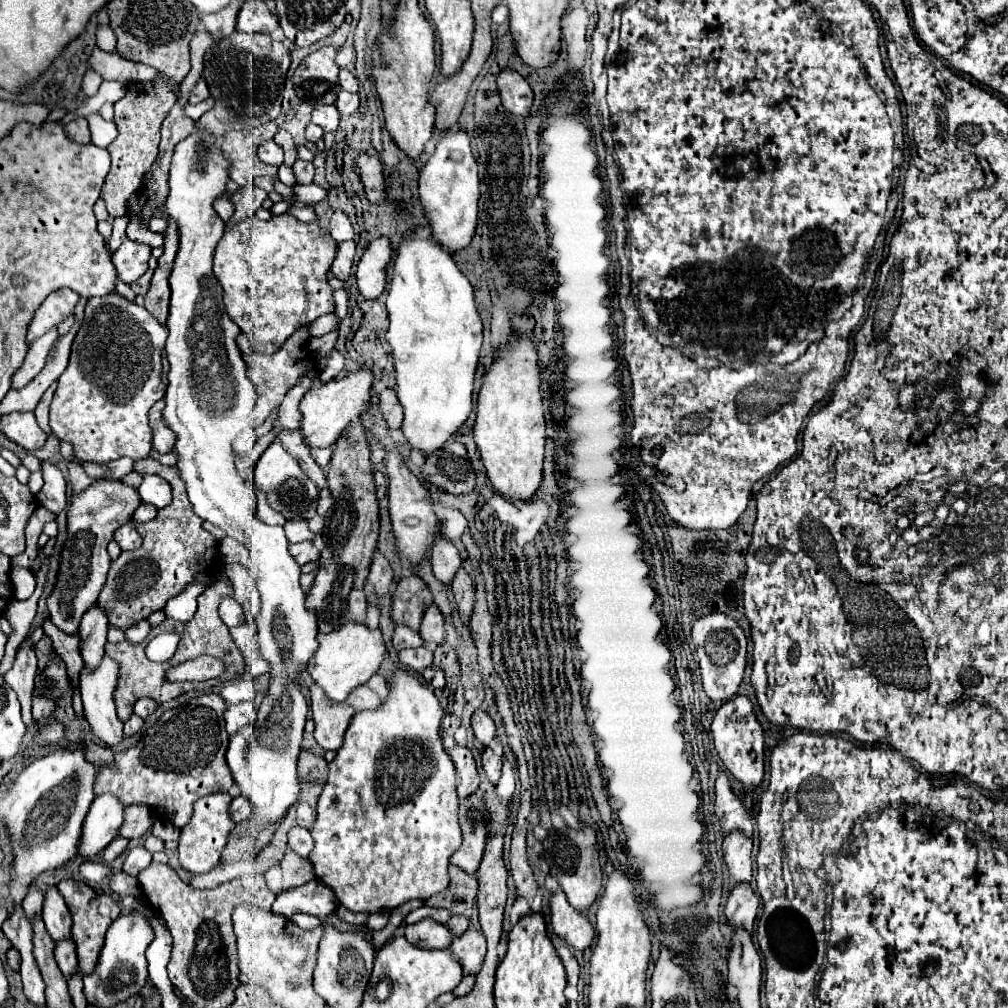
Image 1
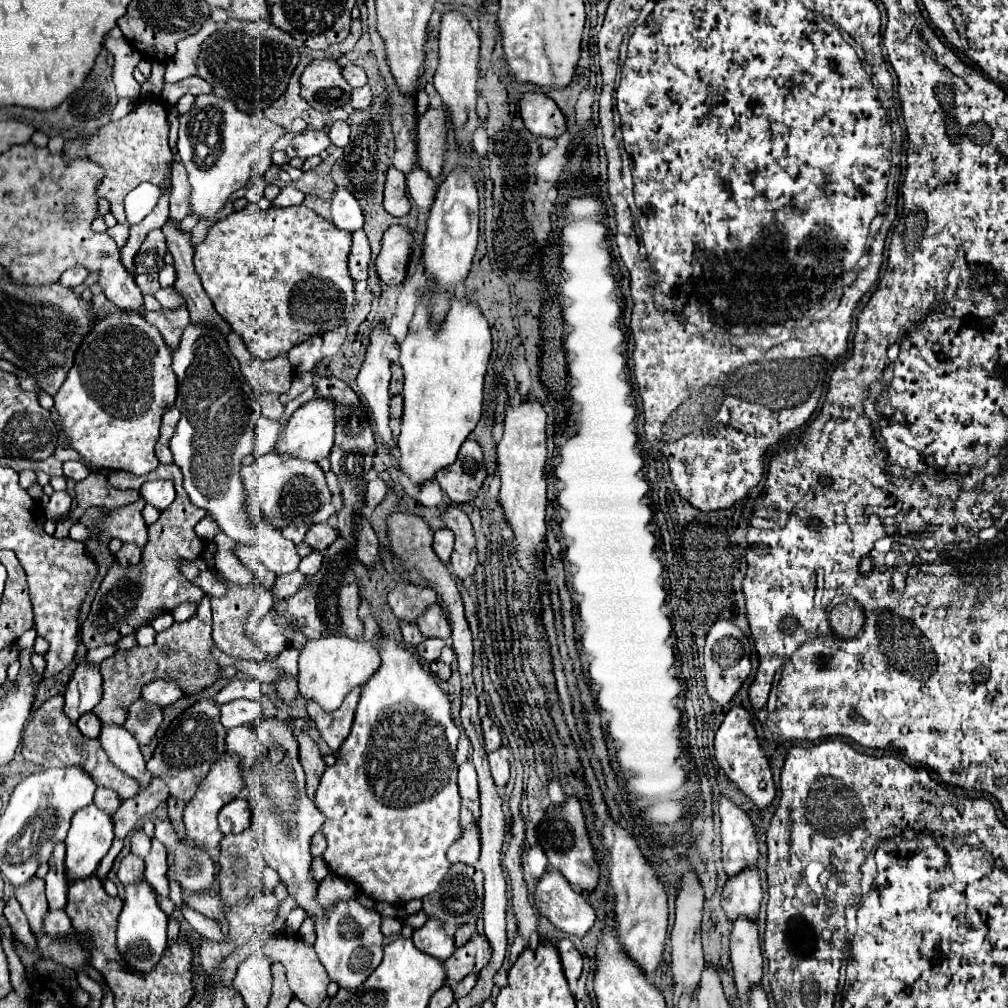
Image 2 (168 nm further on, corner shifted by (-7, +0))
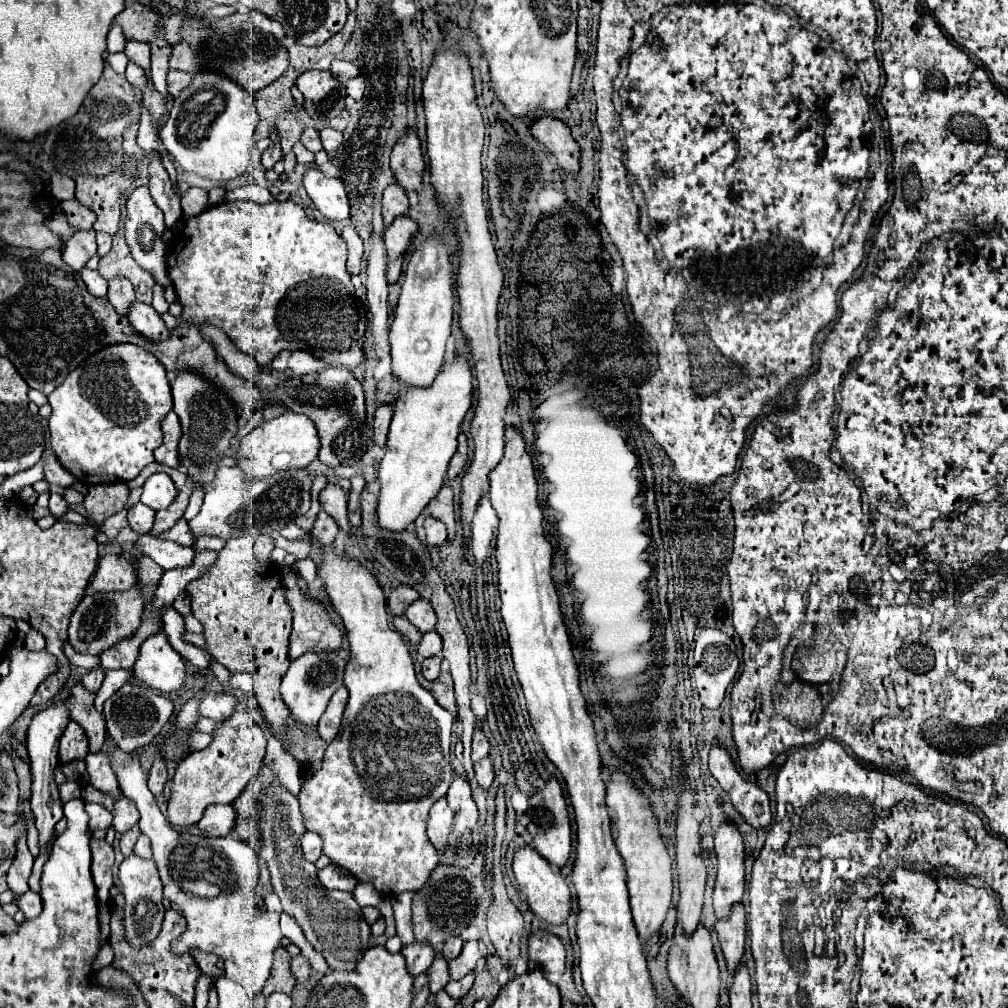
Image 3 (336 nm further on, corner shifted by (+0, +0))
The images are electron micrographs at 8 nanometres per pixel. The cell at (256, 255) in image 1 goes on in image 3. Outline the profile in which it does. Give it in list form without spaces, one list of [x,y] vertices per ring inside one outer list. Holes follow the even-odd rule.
[[[233,201],[233,203],[213,205],[205,211],[201,211],[199,215],[187,219],[185,225],[175,233],[173,241],[167,245],[167,271],[173,281],[177,301],[183,307],[183,311],[181,311],[183,325],[201,327],[203,323],[207,323],[217,329],[223,329],[227,333],[227,337],[231,339],[231,343],[237,349],[241,349],[243,353],[247,353],[259,365],[269,365],[273,361],[273,357],[283,349],[289,349],[289,351],[335,351],[335,353],[339,353],[339,357],[331,357],[331,361],[329,361],[331,365],[357,367],[365,361],[363,335],[367,329],[367,311],[355,297],[355,287],[351,285],[351,277],[345,271],[345,261],[347,261],[347,245],[345,245],[343,237],[337,235],[337,231],[329,223],[311,221],[305,215],[305,211],[293,201],[283,201],[283,203],[271,201],[271,203],[263,203],[263,205],[253,203],[253,201]]]

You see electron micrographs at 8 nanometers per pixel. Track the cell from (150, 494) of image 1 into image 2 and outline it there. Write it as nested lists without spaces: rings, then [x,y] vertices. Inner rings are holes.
[[[148,481],[140,489],[140,495],[142,495],[142,499],[146,499],[146,503],[164,511],[174,501],[176,491],[174,491],[172,481]]]

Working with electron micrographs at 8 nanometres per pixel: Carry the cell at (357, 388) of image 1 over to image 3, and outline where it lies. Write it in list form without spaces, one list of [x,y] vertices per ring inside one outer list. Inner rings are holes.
[[[287,411],[271,421],[265,421],[263,425],[255,427],[247,437],[243,437],[235,453],[235,461],[237,467],[243,469],[245,473],[245,483],[253,483],[273,475],[275,471],[303,469],[317,459],[317,453],[319,453],[319,437],[313,421],[307,415]]]

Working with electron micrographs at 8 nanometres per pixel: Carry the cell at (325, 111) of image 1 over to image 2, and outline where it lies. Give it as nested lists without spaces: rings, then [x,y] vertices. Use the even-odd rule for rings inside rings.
[[[336,121],[330,125],[330,139],[336,147],[346,147],[350,141],[350,127],[346,121]]]

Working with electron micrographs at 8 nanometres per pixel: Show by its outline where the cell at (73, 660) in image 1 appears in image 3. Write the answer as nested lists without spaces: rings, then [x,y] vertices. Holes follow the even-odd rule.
[[[71,721],[59,743],[59,763],[71,763],[77,759],[85,759],[87,753],[87,735],[75,721]]]

